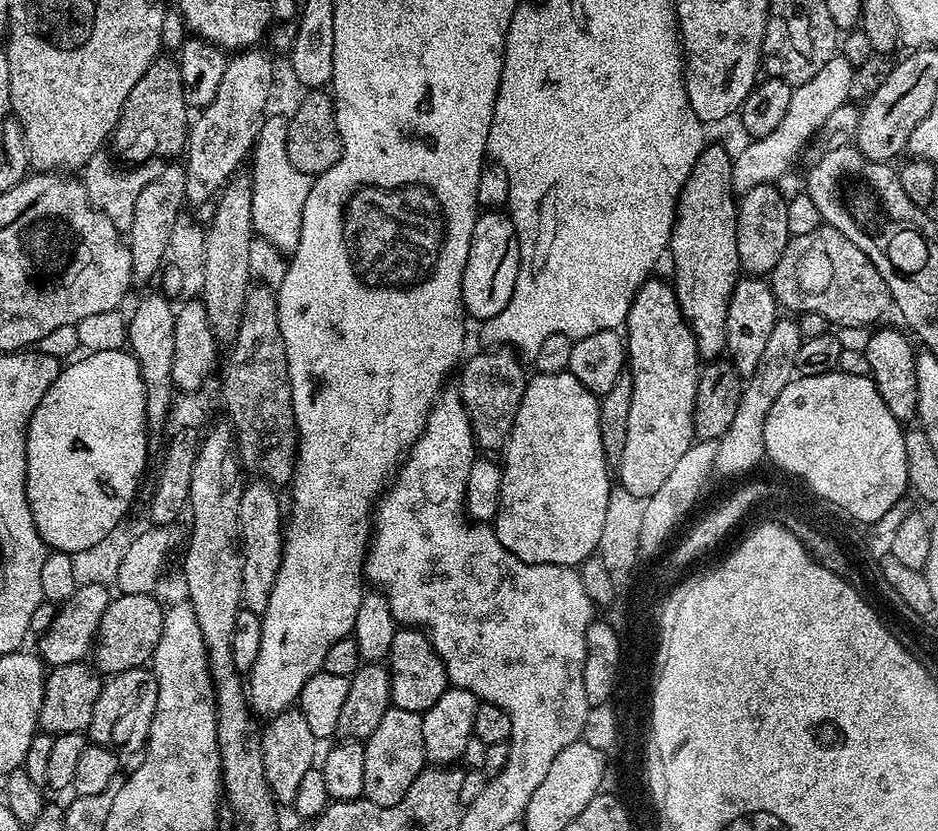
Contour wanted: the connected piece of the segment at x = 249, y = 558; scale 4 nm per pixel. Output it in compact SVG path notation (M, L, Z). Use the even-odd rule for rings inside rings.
M259 478L245 483L240 499L238 518L240 519L240 548L244 552L242 562L242 604L252 612L263 614L270 602L270 590L274 590L274 578L284 557L284 534L282 512L277 489L266 480Z

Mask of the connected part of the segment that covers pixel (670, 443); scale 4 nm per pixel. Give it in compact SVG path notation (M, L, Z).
M649 278L636 291L626 321L627 371L632 373L634 394L630 398L630 426L626 429L626 450L618 465L619 487L647 498L694 443L694 402L702 361L694 334L682 314L676 289L667 279Z

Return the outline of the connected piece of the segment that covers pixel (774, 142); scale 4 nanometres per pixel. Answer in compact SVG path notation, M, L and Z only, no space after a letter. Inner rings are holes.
M837 54L814 74L805 84L797 84L793 87L790 106L786 110L786 115L782 122L766 138L757 140L749 139L748 145L739 153L735 153L732 161L732 187L737 193L743 194L754 186L763 184L776 184L779 176L784 176L788 172L788 167L800 156L800 151L804 148L804 143L812 135L819 133L824 127L824 123L838 110L838 106L849 103L850 84L853 64L843 56Z

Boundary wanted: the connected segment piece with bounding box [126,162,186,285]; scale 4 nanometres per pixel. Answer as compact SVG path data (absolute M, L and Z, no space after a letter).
M176 162L165 163L162 174L150 182L150 186L138 194L138 202L134 202L134 218L126 228L126 243L132 259L132 278L137 285L147 280L155 281L163 265L163 254L170 239L176 217L185 207L186 174L181 165Z

